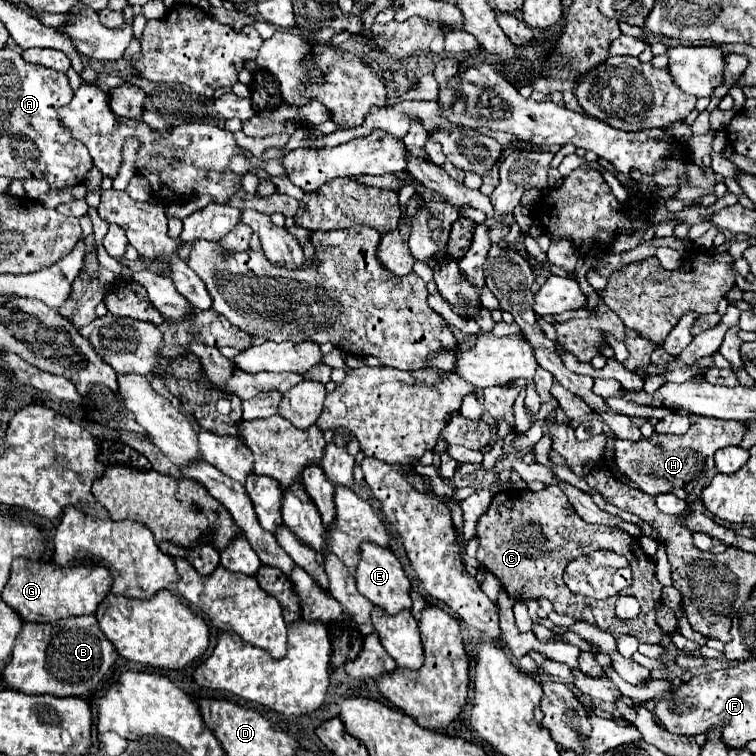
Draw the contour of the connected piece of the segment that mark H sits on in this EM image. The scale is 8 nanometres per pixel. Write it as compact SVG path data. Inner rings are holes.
M702 416L696 422L692 422L690 430L682 436L654 432L650 438L642 436L642 440L638 440L636 444L632 444L630 440L618 438L616 450L614 450L614 466L640 492L650 496L660 496L660 494L672 492L674 488L682 488L690 480L694 480L698 474L712 470L714 452L730 444L738 446L746 430L748 430L748 424L740 420L720 420L720 418ZM708 426L714 426L714 430Z

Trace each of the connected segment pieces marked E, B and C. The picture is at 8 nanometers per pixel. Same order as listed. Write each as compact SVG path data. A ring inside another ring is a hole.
M364 542L362 546L362 558L356 568L356 588L360 594L364 594L374 606L380 606L386 610L386 614L398 614L402 610L408 610L412 606L410 600L410 580L402 570L402 564L398 558L376 544Z
M80 616L80 618L68 618L68 624L64 622L52 622L52 624L34 624L24 622L22 630L16 638L16 646L12 652L12 660L4 668L4 682L20 690L24 694L52 694L52 696L86 696L90 690L98 686L98 682L104 678L108 668L118 658L114 646L104 638L102 630L98 628L96 616Z
M546 486L540 492L532 490L502 490L494 494L488 510L478 518L476 524L478 536L478 562L492 572L502 588L514 600L536 600L548 598L558 614L572 616L576 620L584 620L588 624L596 624L598 628L610 632L612 636L664 636L656 624L654 606L660 600L662 584L654 576L654 560L646 556L640 544L626 532L602 526L602 524L586 524L572 508L568 498L556 486ZM594 550L612 550L628 558L632 568L632 586L628 586L630 596L640 602L640 614L632 620L620 620L614 614L616 600L594 600L584 598L580 594L572 594L562 580L562 572L568 562L578 556L592 554Z

